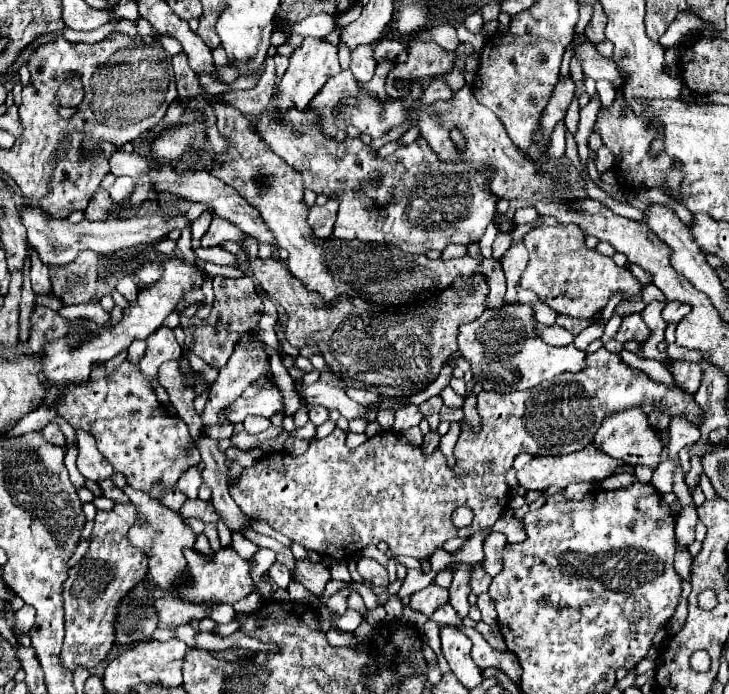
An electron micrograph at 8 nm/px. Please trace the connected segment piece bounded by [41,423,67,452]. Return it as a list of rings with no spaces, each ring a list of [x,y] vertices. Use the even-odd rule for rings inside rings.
[[[49,423],[43,431],[43,437],[45,437],[45,441],[49,441],[49,443],[55,443],[55,445],[59,445],[64,452],[67,451],[65,435],[61,433],[61,429],[55,425],[55,423]]]

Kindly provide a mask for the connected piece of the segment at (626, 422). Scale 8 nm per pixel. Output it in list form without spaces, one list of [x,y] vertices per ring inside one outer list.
[[[635,407],[627,409],[623,413],[609,415],[601,423],[601,427],[599,427],[593,443],[597,445],[597,449],[601,449],[603,453],[607,453],[609,457],[619,459],[619,461],[623,461],[623,463],[627,463],[631,467],[641,465],[641,467],[657,469],[657,465],[661,461],[661,453],[663,453],[663,443],[661,443],[657,431],[653,431],[653,427],[649,427],[647,417],[645,417],[645,413],[639,407],[637,409]]]

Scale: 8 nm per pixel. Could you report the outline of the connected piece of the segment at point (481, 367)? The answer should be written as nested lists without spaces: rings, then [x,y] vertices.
[[[503,305],[501,309],[487,309],[479,319],[461,325],[457,343],[461,357],[471,363],[473,381],[485,391],[525,391],[563,371],[577,373],[585,367],[585,351],[579,351],[575,345],[555,347],[541,339],[535,331],[535,313],[531,305]]]

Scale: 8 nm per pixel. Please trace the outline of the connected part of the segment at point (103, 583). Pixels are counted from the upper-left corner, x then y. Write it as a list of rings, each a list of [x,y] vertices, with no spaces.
[[[129,503],[115,505],[111,511],[97,511],[89,549],[85,557],[69,569],[69,577],[61,593],[65,607],[65,641],[61,661],[69,671],[77,665],[91,669],[107,657],[115,641],[119,605],[147,573],[147,555],[127,541],[127,531],[135,519],[135,507]]]

